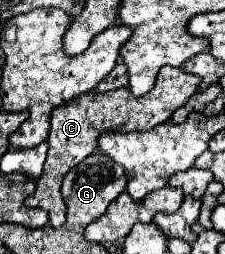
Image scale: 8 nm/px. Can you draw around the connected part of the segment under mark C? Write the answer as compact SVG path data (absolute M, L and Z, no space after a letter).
M162 67L156 79L156 85L150 93L144 97L134 97L126 89L116 89L108 93L86 93L78 99L58 107L50 115L50 135L48 135L48 157L44 163L44 173L36 181L36 191L24 201L24 207L40 207L46 209L50 215L52 227L62 227L66 223L66 205L60 195L60 185L64 175L78 163L82 163L94 149L100 133L106 131L118 131L118 133L130 133L130 131L146 131L154 129L160 123L166 123L172 113L186 105L190 95L196 93L198 79L194 75L178 69L178 67Z

